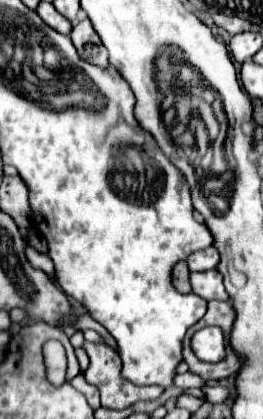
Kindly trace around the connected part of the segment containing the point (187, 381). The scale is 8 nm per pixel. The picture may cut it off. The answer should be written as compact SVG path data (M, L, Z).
M182 373L182 375L174 377L174 385L182 387L182 389L190 389L190 387L204 387L206 381L196 373Z

